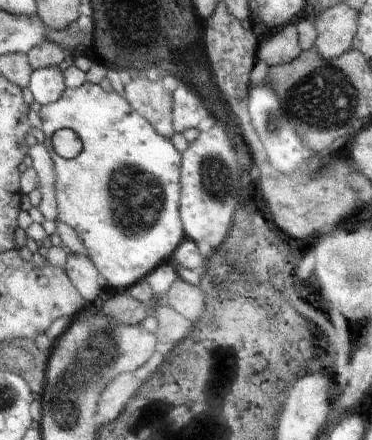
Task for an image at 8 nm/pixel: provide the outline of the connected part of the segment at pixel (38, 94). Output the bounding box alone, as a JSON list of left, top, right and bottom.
[29,67,67,106]

